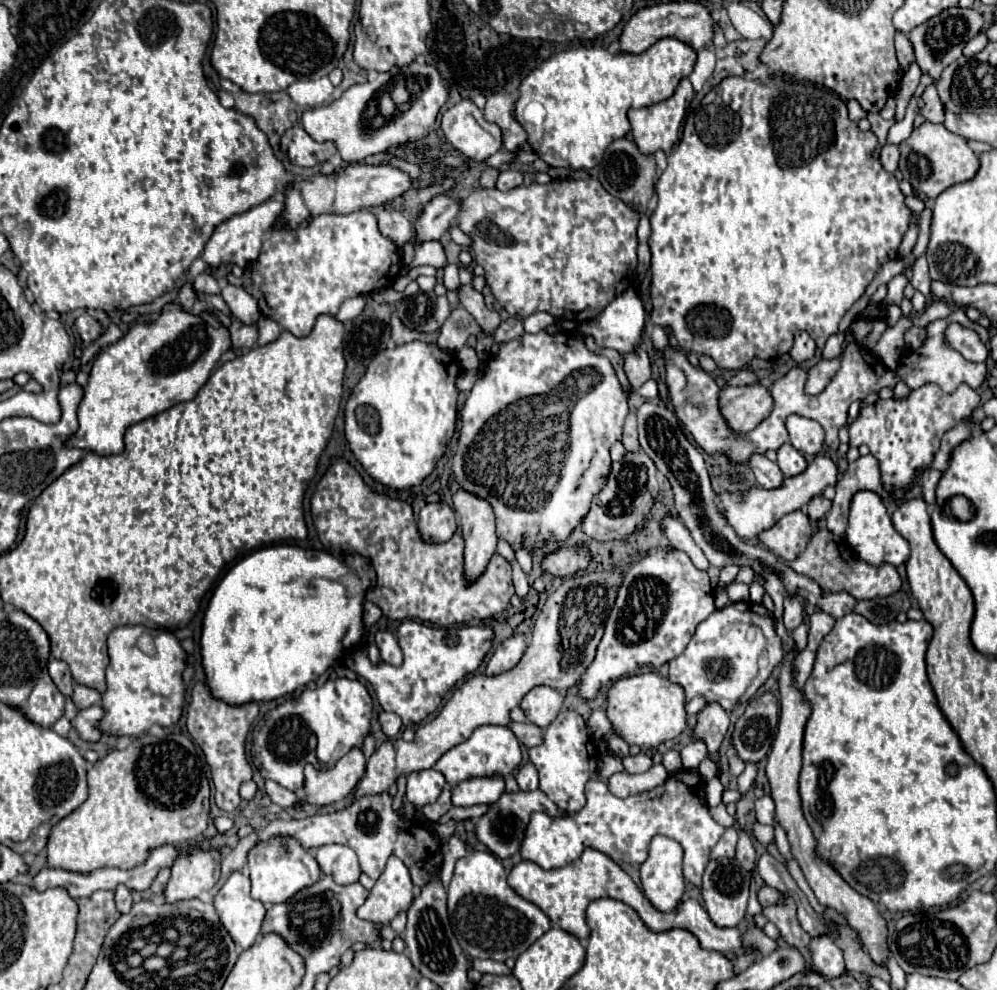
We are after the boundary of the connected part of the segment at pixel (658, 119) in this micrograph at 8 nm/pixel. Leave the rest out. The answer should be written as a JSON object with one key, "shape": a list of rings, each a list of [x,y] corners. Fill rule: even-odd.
{"shape":[[[685,78],[675,94],[663,102],[657,102],[653,106],[645,106],[645,108],[639,108],[639,110],[629,110],[627,118],[631,122],[631,136],[633,136],[633,142],[637,144],[637,148],[641,150],[641,154],[655,154],[657,150],[663,150],[665,154],[671,150],[671,146],[677,142],[679,138],[679,126],[681,126],[681,120],[685,116],[685,110],[689,106],[689,102],[693,100],[693,88],[691,88],[691,82]]]}

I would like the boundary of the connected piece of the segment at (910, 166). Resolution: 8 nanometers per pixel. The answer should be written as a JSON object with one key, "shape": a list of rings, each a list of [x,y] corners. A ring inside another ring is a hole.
{"shape":[[[923,122],[913,130],[913,134],[907,140],[899,144],[899,150],[899,170],[903,174],[903,180],[907,180],[915,192],[923,192],[929,200],[935,200],[943,190],[947,190],[953,184],[971,180],[979,168],[979,158],[967,146],[967,140],[949,132],[943,124]]]}

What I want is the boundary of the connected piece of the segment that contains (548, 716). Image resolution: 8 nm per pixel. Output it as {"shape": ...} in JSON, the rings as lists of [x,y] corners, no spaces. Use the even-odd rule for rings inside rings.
{"shape":[[[537,686],[525,694],[525,698],[521,700],[521,710],[525,712],[531,724],[539,728],[547,728],[559,714],[561,704],[563,704],[561,692],[549,686]]]}

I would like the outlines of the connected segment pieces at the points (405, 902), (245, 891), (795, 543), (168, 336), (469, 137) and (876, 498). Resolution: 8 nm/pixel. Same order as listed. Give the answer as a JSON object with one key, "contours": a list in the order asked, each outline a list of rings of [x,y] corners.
{"contours":[[[[391,856],[383,874],[369,892],[369,898],[357,910],[357,916],[375,924],[389,924],[399,912],[405,912],[411,906],[411,900],[413,884],[409,870],[397,856]]],[[[233,872],[215,896],[215,910],[221,924],[237,946],[249,948],[261,934],[265,906],[249,896],[251,882],[245,872]]],[[[795,510],[791,514],[785,514],[769,530],[763,530],[763,534],[759,534],[759,540],[765,546],[769,546],[777,556],[791,562],[799,558],[799,554],[803,554],[807,542],[811,540],[811,534],[813,534],[811,520],[803,510]]],[[[169,302],[159,314],[131,324],[121,340],[95,358],[77,412],[79,430],[67,444],[103,456],[119,454],[123,434],[131,424],[195,398],[219,358],[231,350],[229,328],[221,320],[217,322],[219,326],[211,326],[203,320],[203,314],[185,312],[179,302]]],[[[461,100],[445,110],[441,116],[441,130],[447,142],[475,162],[485,162],[503,146],[499,126],[487,122],[483,110],[471,100]]],[[[859,490],[853,496],[845,538],[847,538],[849,546],[857,552],[857,556],[873,566],[879,566],[879,564],[899,566],[909,556],[909,542],[893,528],[891,516],[887,514],[887,508],[885,508],[881,496],[871,492],[871,490]]]]}

